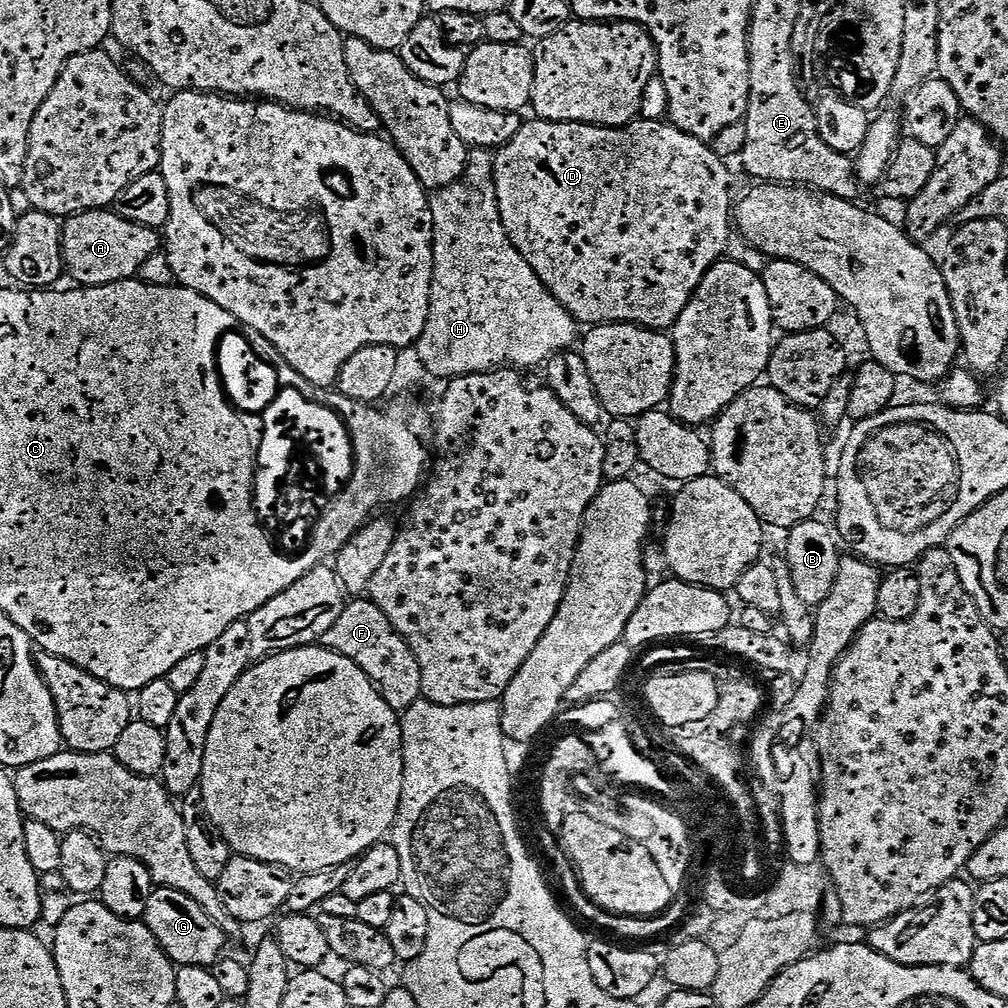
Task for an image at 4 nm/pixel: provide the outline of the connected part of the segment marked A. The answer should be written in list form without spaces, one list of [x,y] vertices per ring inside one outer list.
[[[85,210],[63,221],[64,266],[67,275],[73,276],[80,286],[113,284],[119,280],[131,280],[150,258],[161,251],[162,236],[155,228],[138,226],[112,210]]]

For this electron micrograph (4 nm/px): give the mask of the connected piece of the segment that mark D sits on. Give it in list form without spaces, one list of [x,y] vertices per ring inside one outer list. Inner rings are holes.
[[[532,118],[529,124],[528,121],[521,123],[518,134],[514,134],[506,147],[495,153],[492,161],[496,201],[502,226],[506,226],[510,242],[518,250],[518,254],[522,254],[522,258],[530,262],[534,274],[542,278],[550,294],[554,294],[554,298],[562,302],[565,310],[584,326],[638,324],[641,328],[671,329],[695,294],[704,275],[725,255],[728,247],[728,224],[730,228],[730,221],[734,216],[734,196],[732,200],[732,192],[728,189],[727,166],[720,161],[720,156],[712,149],[711,143],[694,138],[663,119],[644,119],[637,118],[623,128],[602,128],[598,124],[556,124],[552,120]]]

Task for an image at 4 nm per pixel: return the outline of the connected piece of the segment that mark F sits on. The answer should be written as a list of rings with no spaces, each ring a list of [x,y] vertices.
[[[371,598],[349,599],[342,614],[338,614],[334,626],[322,634],[319,643],[357,664],[370,678],[378,694],[382,694],[386,706],[398,714],[404,713],[407,708],[414,706],[416,700],[421,699],[422,674],[418,670],[418,662],[402,634],[394,630],[390,618],[382,614],[382,610]]]

